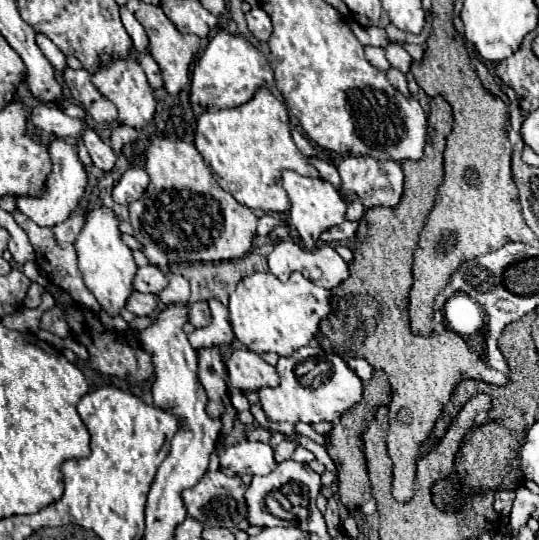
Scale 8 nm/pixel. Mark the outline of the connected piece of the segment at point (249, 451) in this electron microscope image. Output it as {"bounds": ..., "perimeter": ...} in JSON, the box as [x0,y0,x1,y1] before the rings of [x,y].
{"bounds":[220,440,276,476],"perimeter":[[[246,440],[224,448],[220,454],[220,468],[228,476],[270,474],[276,468],[276,460],[272,456],[270,444]]]}

